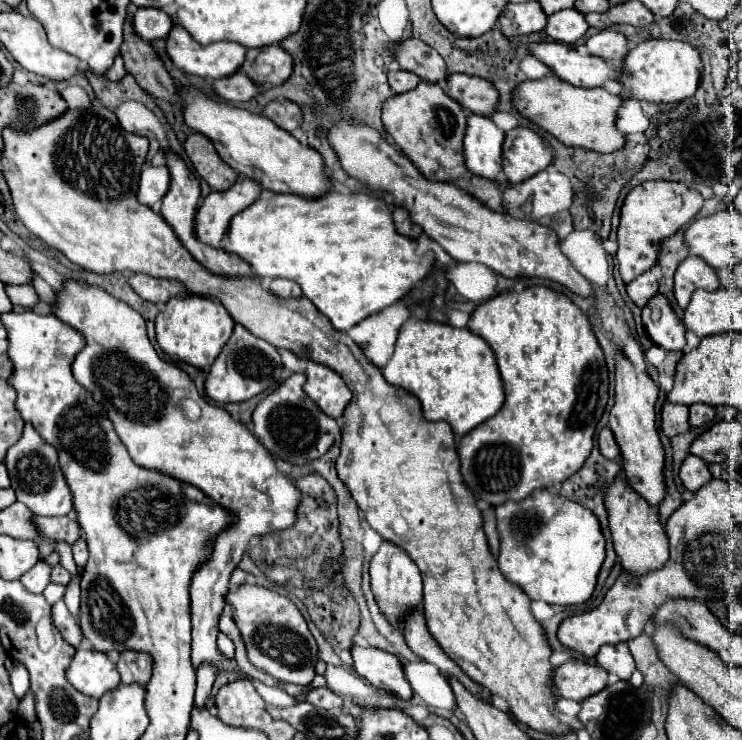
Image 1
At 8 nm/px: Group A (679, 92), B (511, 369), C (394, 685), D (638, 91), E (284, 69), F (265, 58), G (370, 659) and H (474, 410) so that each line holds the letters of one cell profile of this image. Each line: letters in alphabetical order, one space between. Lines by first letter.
A D
B
C G
E F
H

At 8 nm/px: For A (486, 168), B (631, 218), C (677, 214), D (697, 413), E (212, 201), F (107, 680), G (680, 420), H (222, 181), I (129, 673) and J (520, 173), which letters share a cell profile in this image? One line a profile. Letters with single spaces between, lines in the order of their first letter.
A
B C
D
E
F
G
H
I
J

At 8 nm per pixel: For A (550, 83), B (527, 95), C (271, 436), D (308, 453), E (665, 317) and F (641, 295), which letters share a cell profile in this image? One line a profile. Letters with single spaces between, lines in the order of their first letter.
A B
C D
E
F

